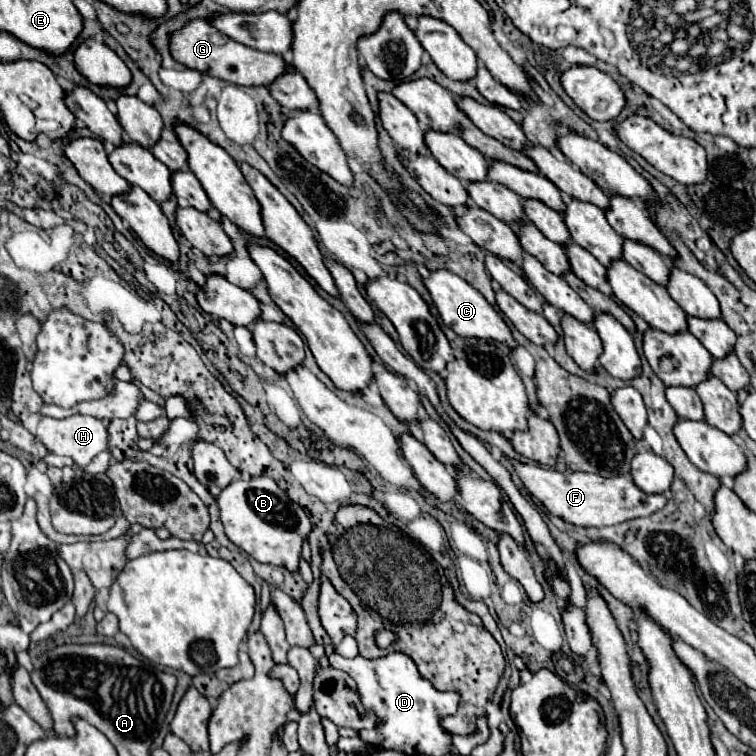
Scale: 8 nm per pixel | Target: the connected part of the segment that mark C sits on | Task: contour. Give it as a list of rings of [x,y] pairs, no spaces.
[[[437,270],[431,272],[425,278],[425,286],[431,292],[431,298],[443,318],[443,322],[461,338],[481,338],[481,340],[495,340],[501,342],[509,348],[517,346],[517,340],[513,338],[509,326],[505,324],[505,320],[501,318],[501,314],[481,296],[481,292],[477,292],[469,282],[461,280],[457,274],[447,272],[447,270]]]

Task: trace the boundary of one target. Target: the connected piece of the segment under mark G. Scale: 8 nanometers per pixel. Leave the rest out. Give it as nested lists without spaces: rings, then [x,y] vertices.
[[[193,18],[181,30],[175,30],[173,34],[169,34],[169,52],[179,64],[191,70],[197,70],[201,74],[221,78],[239,86],[269,86],[285,70],[283,56],[253,50],[245,44],[239,44],[227,38],[225,34],[221,34],[217,28],[213,28],[207,20],[201,20],[201,18]]]

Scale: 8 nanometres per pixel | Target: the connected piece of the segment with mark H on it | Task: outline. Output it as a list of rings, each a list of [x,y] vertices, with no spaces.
[[[43,416],[39,420],[35,436],[53,454],[57,454],[57,456],[69,456],[79,466],[87,466],[99,452],[109,450],[109,432],[107,432],[107,426],[103,424],[103,420],[99,420],[95,416],[69,416],[69,418],[63,418],[63,420]]]

